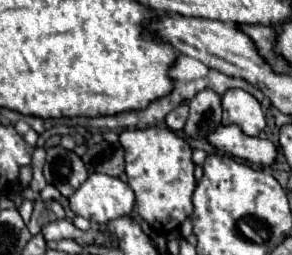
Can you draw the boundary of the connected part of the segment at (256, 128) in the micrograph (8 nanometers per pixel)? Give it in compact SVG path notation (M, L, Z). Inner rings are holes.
M238 88L228 90L222 96L222 108L224 108L222 122L226 126L228 124L240 126L240 130L246 136L258 136L266 126L266 118L260 102L244 90L238 90Z

